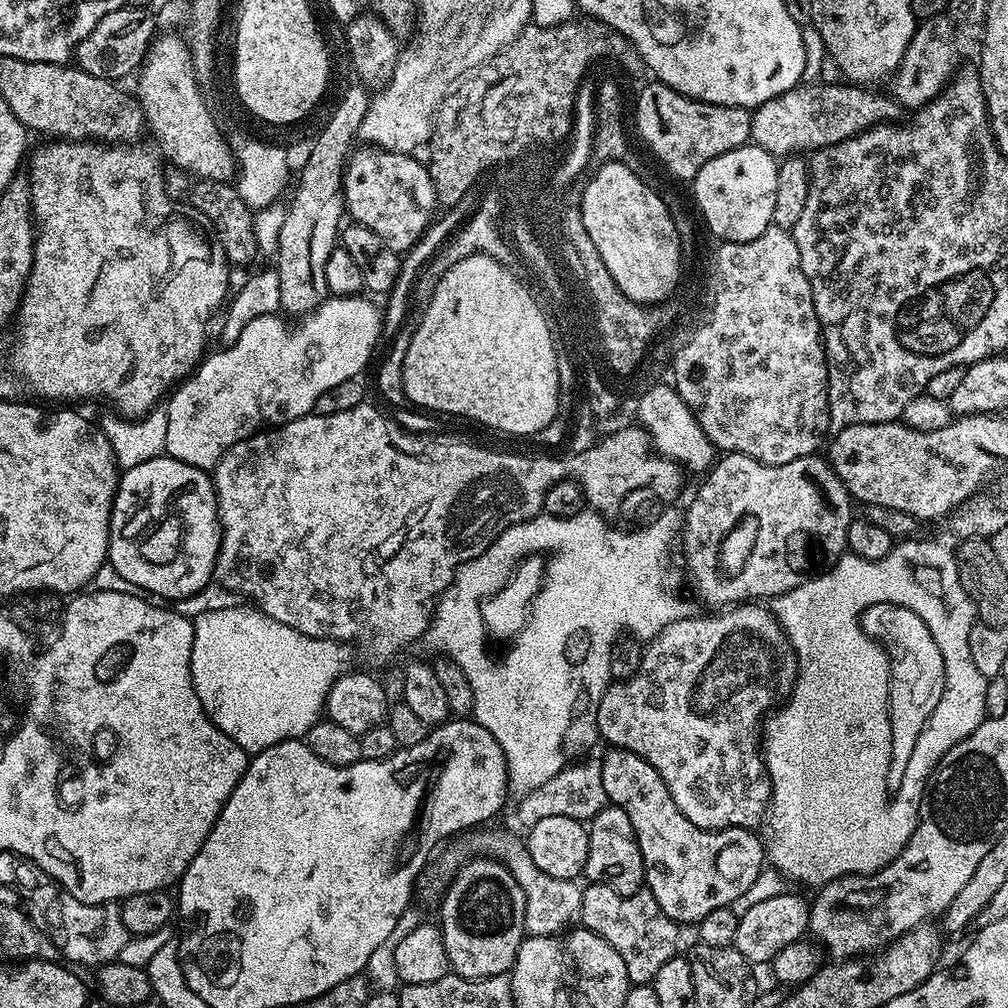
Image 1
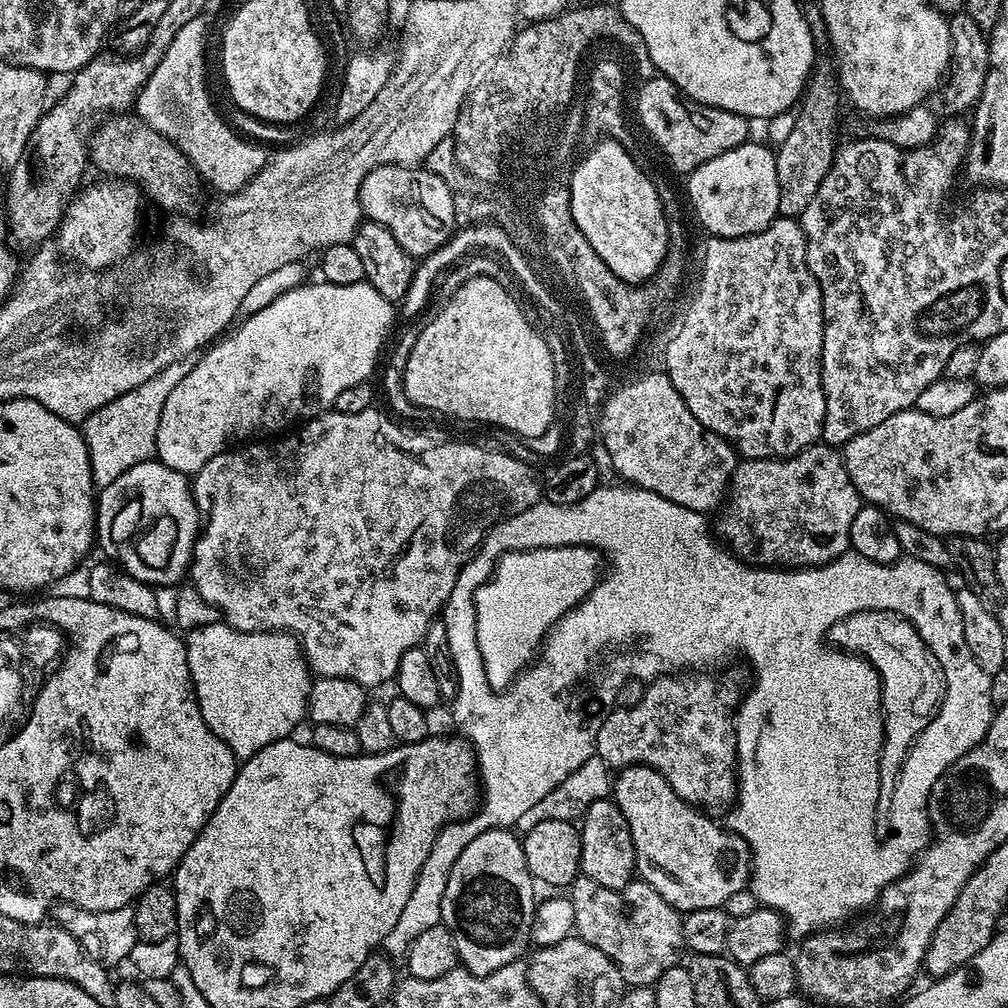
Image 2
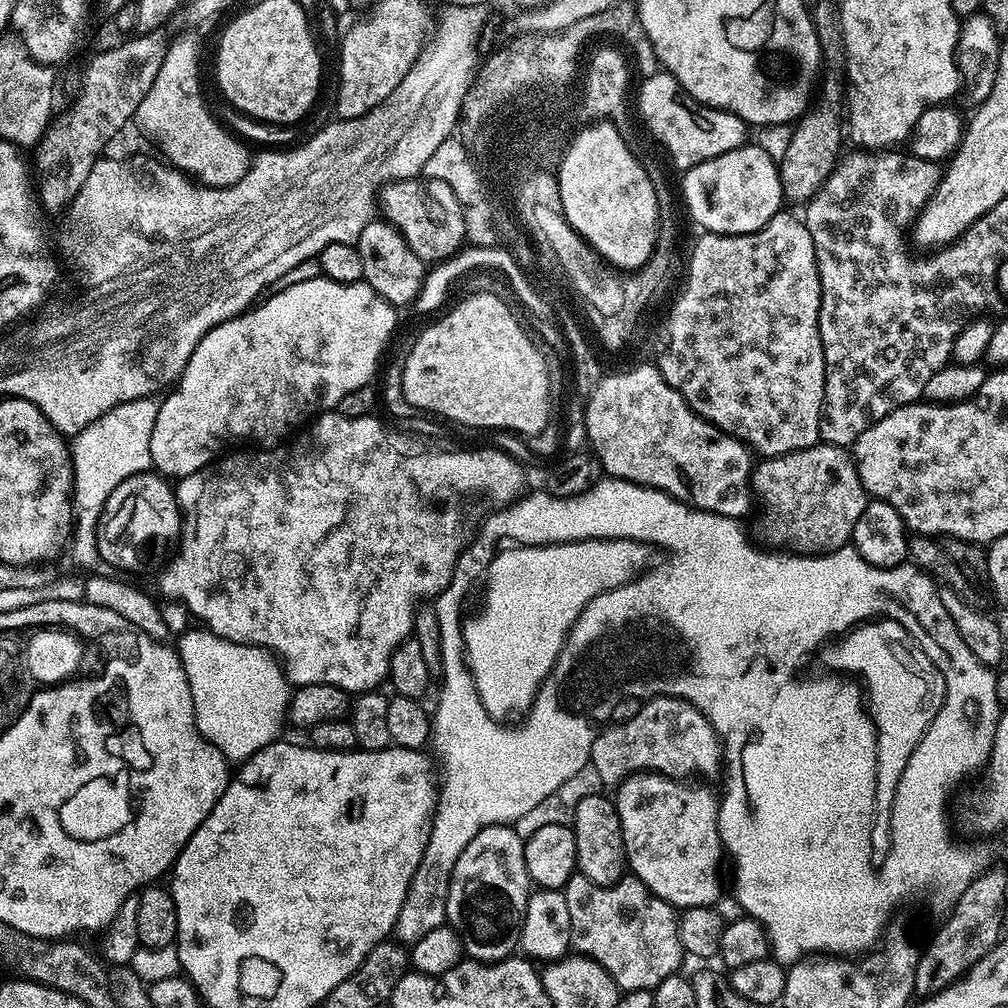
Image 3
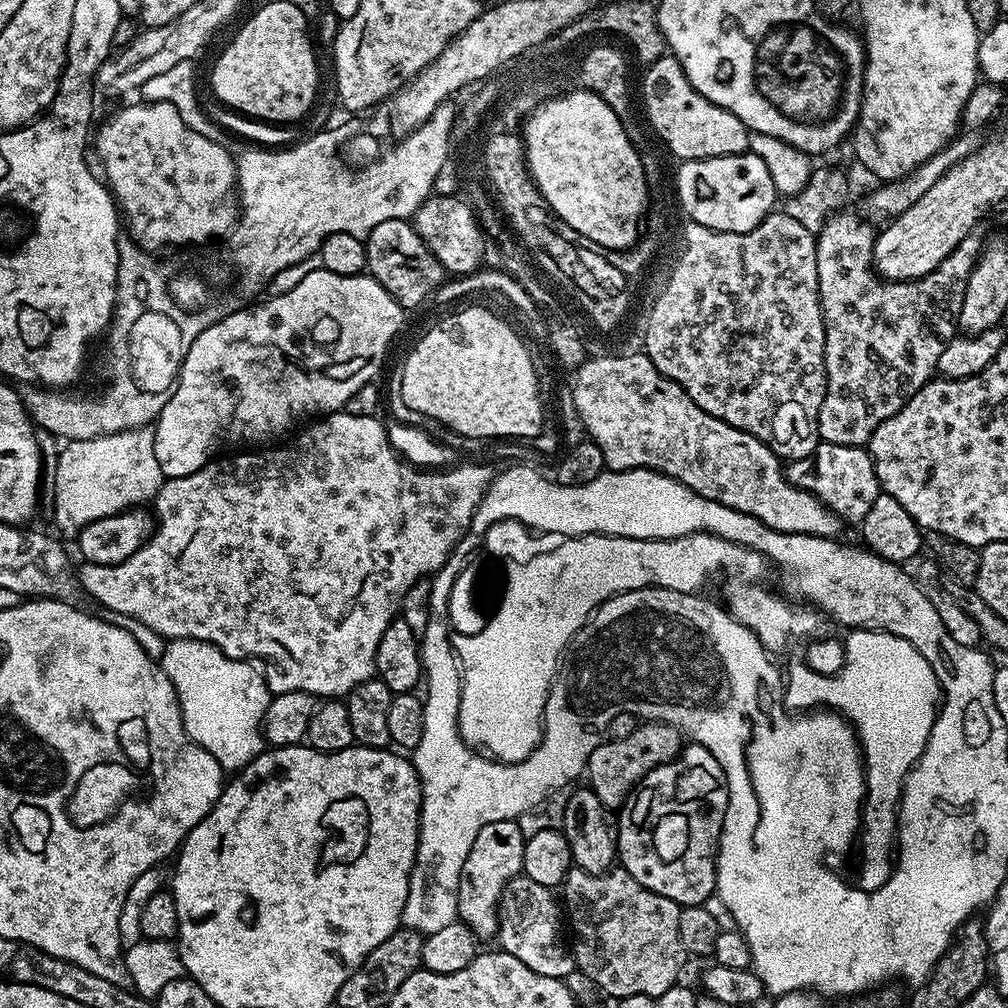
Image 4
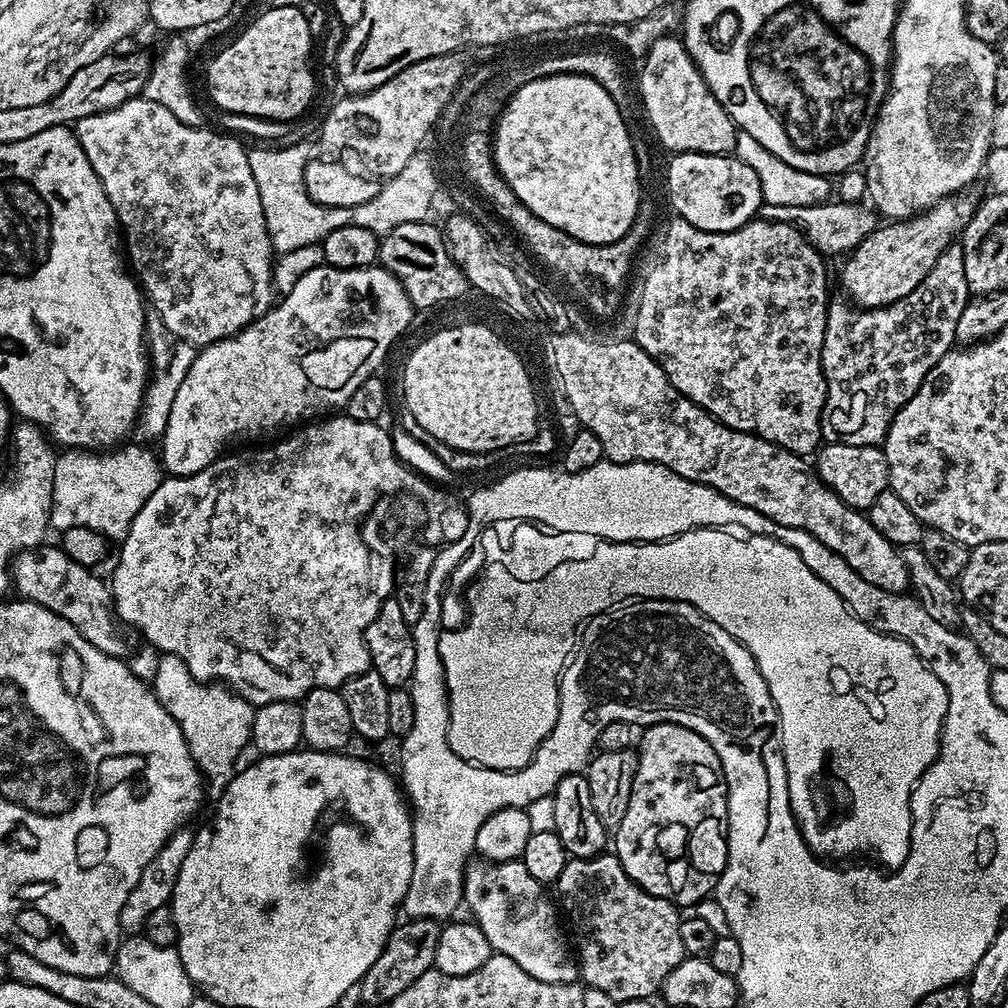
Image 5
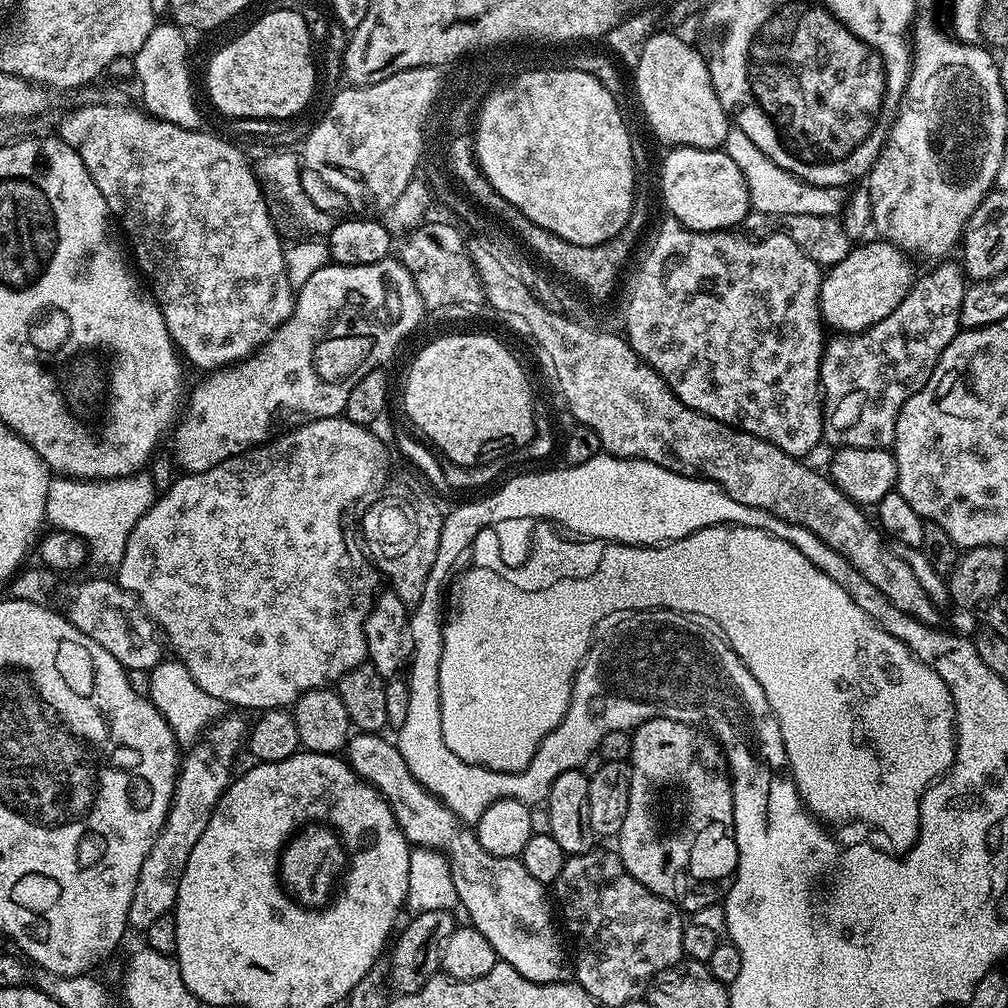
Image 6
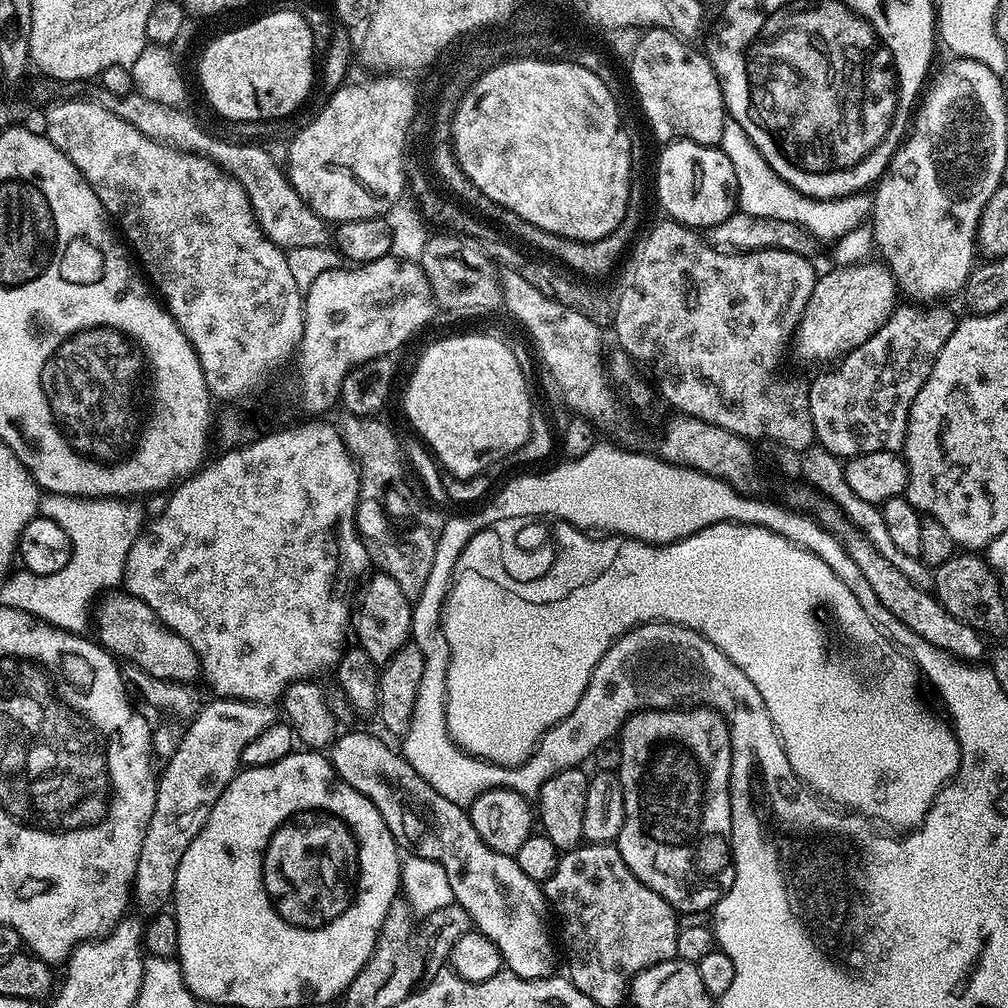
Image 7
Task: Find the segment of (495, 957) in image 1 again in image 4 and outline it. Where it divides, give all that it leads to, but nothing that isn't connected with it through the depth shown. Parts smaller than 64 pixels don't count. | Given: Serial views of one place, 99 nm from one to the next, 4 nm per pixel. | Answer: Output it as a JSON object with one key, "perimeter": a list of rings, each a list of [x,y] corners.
{"perimeter":[[[492,820],[490,826],[482,826],[474,838],[474,846],[462,866],[458,882],[459,919],[476,936],[477,941],[495,941],[502,923],[504,887],[524,867],[524,841],[516,820]]]}

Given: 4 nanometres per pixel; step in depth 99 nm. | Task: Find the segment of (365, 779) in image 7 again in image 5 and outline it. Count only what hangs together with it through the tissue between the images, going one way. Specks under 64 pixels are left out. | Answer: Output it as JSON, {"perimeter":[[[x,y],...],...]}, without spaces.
{"perimeter":[[[476,858],[464,870],[463,903],[472,907],[472,912],[476,915],[473,916],[474,923],[480,927],[482,934],[486,934],[493,953],[514,958],[514,962],[518,962],[518,966],[522,966],[526,974],[542,982],[574,984],[578,980],[578,964],[570,951],[569,941],[568,944],[564,941],[564,932],[560,929],[561,917],[558,915],[558,908],[553,897],[552,900],[548,897],[548,892],[549,889],[540,884],[538,878],[533,878],[530,870],[526,870],[523,859],[502,860],[496,863]]]}

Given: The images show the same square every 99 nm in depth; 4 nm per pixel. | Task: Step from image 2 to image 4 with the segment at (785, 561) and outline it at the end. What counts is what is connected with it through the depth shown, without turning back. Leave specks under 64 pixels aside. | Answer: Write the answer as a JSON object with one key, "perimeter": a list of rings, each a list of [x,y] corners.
{"perimeter":[[[821,442],[806,458],[791,461],[787,465],[786,475],[791,484],[814,494],[826,507],[832,509],[834,514],[838,514],[841,520],[852,526],[859,525],[860,521],[866,518],[874,498],[878,498],[881,493],[872,456],[868,453],[867,447],[855,444],[825,444]]]}

